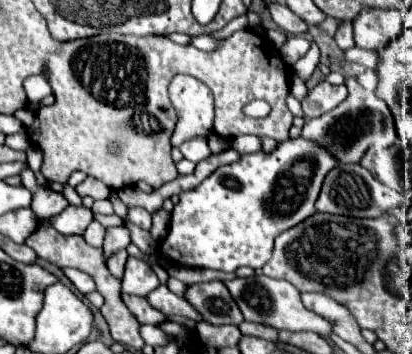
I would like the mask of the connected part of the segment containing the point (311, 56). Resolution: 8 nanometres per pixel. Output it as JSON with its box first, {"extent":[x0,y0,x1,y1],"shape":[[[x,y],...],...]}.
{"extent":[293,42,320,80],"shape":[[[311,42],[311,48],[309,48],[309,52],[297,62],[297,64],[293,64],[293,74],[297,74],[301,80],[309,80],[311,78],[311,74],[313,74],[313,70],[315,70],[315,66],[317,66],[317,62],[319,62],[320,58],[320,50],[319,46],[315,44],[315,42]]]}

